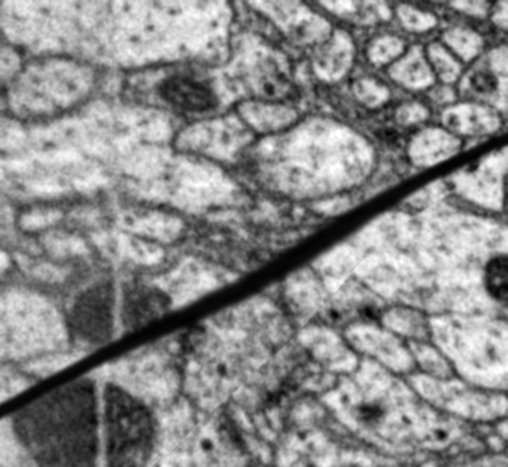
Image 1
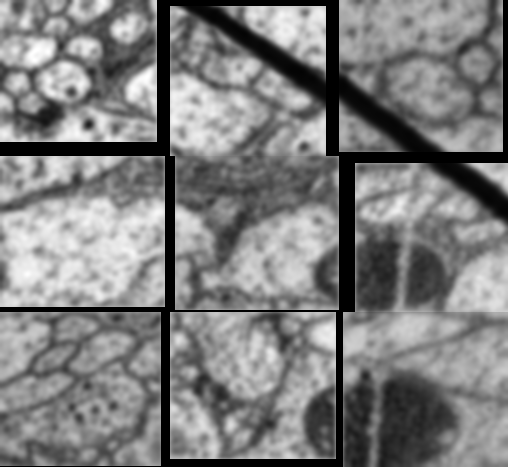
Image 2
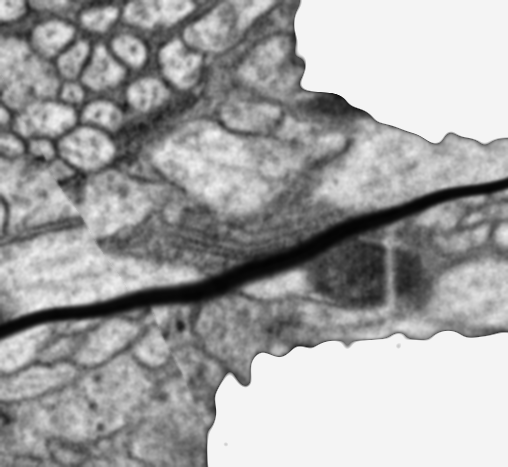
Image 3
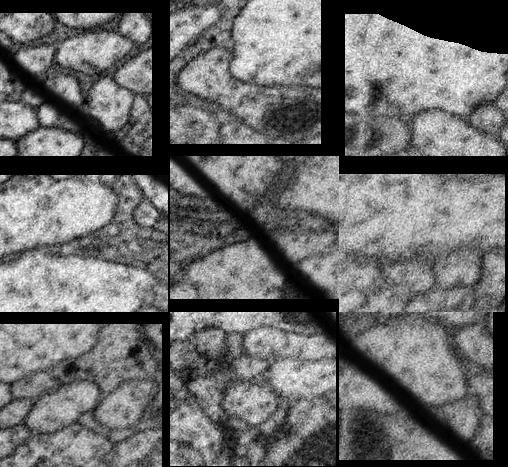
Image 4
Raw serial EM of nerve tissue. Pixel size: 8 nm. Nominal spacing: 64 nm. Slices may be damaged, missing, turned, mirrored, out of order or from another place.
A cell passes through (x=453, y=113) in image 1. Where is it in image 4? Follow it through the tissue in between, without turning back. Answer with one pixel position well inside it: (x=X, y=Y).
(x=11, y=120)

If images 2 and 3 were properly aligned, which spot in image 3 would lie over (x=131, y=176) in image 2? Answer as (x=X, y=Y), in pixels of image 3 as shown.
(x=153, y=236)

